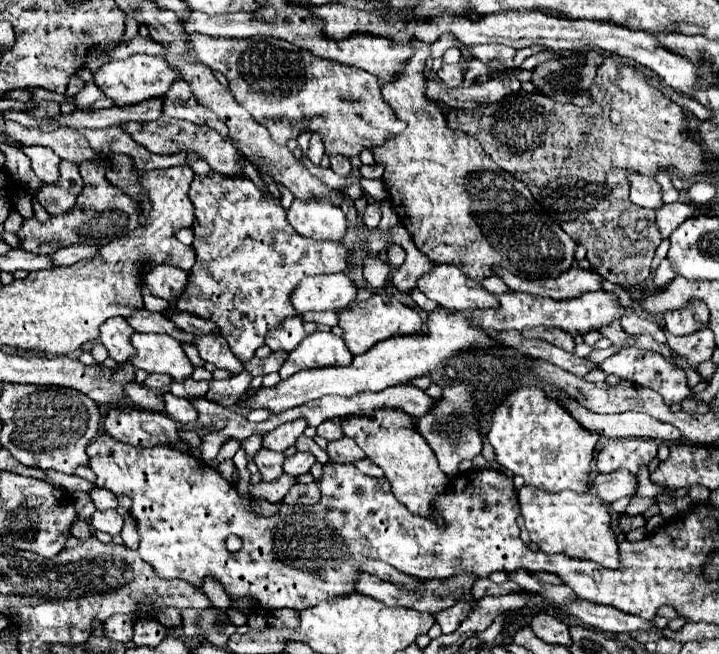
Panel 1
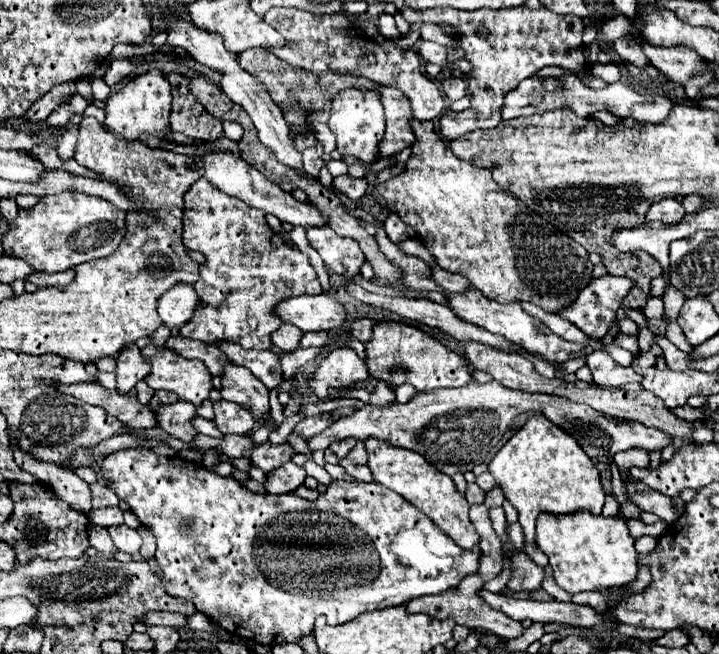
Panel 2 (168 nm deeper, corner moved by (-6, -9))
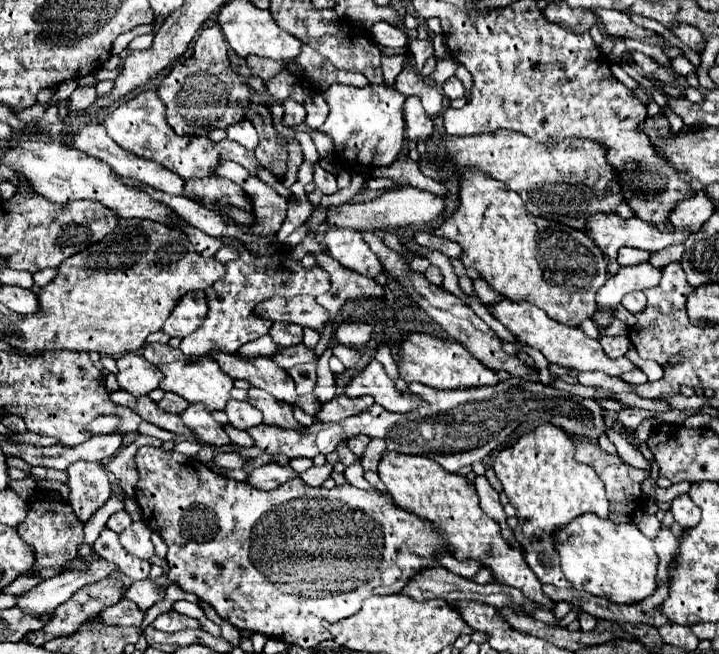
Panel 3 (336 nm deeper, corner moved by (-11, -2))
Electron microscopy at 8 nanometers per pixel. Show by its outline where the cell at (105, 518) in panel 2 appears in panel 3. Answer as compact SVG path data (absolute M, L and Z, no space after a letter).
M123 509L123 511L117 511L117 513L113 513L111 517L109 517L109 521L107 521L107 527L109 529L113 529L115 533L121 533L125 527L129 527L131 525L131 515Z

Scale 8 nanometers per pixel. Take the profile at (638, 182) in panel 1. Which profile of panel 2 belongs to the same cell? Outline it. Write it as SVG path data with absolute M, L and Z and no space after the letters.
M662 200L658 204L652 204L650 210L646 212L646 222L664 222L664 224L674 224L682 220L686 214L684 206L678 200Z

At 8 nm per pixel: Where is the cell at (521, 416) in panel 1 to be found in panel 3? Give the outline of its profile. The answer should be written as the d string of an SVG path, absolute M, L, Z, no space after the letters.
M551 423L537 425L513 447L503 449L497 455L493 469L503 485L503 491L517 509L519 527L515 531L515 537L527 551L525 559L529 567L541 583L571 587L559 567L559 555L553 549L551 533L559 525L565 525L567 521L583 513L595 513L605 519L609 513L609 503L605 497L603 481L589 465L575 461L573 439L563 429L553 427Z

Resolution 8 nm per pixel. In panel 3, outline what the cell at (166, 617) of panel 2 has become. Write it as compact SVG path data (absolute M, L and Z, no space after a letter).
M125 599L119 601L119 605L111 605L107 607L103 613L99 613L103 617L103 621L107 623L117 623L117 625L135 625L141 627L143 619L145 619L145 611L141 611L133 601Z

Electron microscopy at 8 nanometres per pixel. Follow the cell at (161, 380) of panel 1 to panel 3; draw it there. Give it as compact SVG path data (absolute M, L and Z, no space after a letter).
M165 393L165 397L157 403L163 411L169 411L169 413L181 413L189 407L187 401L183 401L183 397L177 397L177 393Z

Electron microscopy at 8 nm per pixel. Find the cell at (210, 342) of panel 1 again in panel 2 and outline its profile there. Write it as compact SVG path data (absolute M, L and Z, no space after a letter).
M232 362L226 364L226 372L222 376L222 398L240 404L254 416L254 420L272 426L268 388L248 368Z

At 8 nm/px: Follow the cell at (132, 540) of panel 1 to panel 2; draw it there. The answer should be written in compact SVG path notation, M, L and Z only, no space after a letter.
M144 526L138 528L138 534L142 536L142 550L140 550L140 554L142 554L146 560L154 558L154 552L156 552L156 540L154 540L154 534L152 534L148 528L144 528Z

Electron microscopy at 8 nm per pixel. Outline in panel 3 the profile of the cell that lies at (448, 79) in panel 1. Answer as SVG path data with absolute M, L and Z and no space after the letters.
M451 77L451 79L447 79L443 83L443 93L449 99L457 99L457 97L463 97L465 95L465 87L463 87L463 83L457 77Z

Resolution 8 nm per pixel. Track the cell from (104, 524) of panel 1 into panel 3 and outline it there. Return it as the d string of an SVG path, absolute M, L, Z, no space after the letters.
M143 521L131 523L127 529L123 529L119 533L119 541L121 541L123 549L135 557L149 559L155 555L155 549L151 543L151 529Z

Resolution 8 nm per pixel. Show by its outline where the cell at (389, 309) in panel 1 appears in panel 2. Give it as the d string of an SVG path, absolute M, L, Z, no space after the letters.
M380 322L374 326L372 340L366 344L366 366L372 378L382 380L390 386L412 384L420 392L436 388L454 388L466 386L472 382L468 362L462 360L456 352L442 346L436 338L430 338L426 332L402 324L402 322Z

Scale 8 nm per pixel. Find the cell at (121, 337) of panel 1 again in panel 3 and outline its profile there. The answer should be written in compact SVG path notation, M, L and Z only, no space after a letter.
M127 353L121 359L117 359L117 381L123 391L129 391L135 397L147 395L151 389L159 385L163 379L163 373L155 369L143 355L139 353Z

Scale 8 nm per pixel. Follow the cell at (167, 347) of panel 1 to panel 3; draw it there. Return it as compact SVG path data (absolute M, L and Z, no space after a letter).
M161 343L145 345L143 357L163 371L165 377L159 383L159 387L163 391L173 391L173 393L181 395L183 399L187 399L189 403L203 403L207 407L207 411L223 409L225 403L231 399L229 391L233 387L233 379L227 373L223 373L221 367L211 357L199 357L199 359L191 361L187 355L181 355L181 351L169 347L169 345L161 345Z

